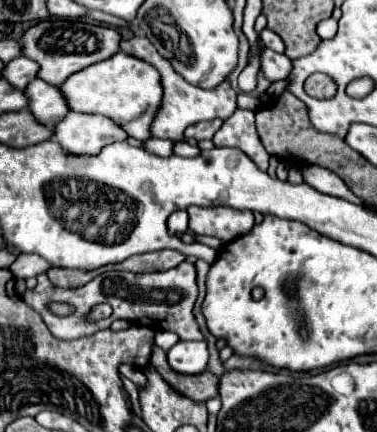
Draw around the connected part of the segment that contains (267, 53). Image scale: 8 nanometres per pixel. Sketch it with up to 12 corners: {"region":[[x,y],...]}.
{"region":[[271,49],[261,53],[261,71],[269,81],[289,75],[292,61]]}

